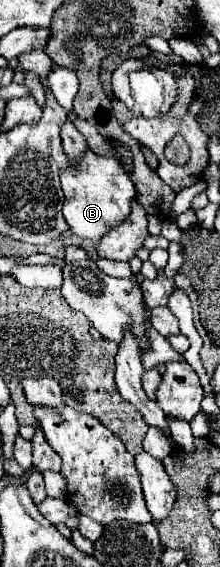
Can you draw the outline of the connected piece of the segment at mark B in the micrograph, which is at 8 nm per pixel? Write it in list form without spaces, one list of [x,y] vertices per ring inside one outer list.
[[[89,147],[85,149],[81,163],[71,165],[67,171],[61,173],[61,189],[65,193],[63,215],[71,231],[91,241],[99,241],[109,229],[121,225],[129,217],[131,201],[137,195],[135,185],[123,165],[113,157],[97,155]]]

